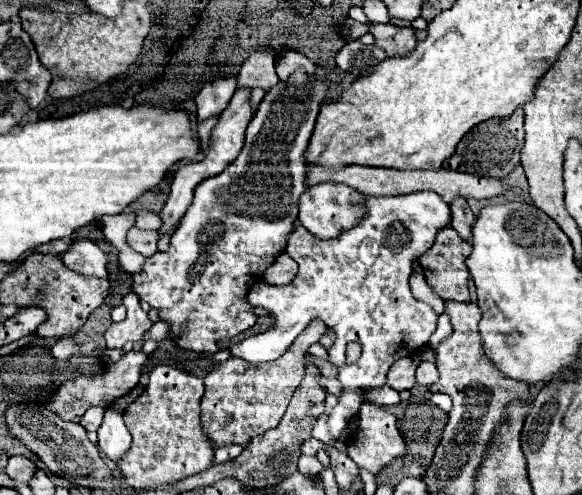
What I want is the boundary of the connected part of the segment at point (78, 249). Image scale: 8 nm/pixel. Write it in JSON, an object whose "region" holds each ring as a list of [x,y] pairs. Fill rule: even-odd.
{"region":[[[73,234],[71,248],[61,254],[61,260],[67,268],[71,268],[77,274],[97,276],[97,278],[107,276],[107,260],[103,250],[91,240],[81,238],[77,234]]]}

